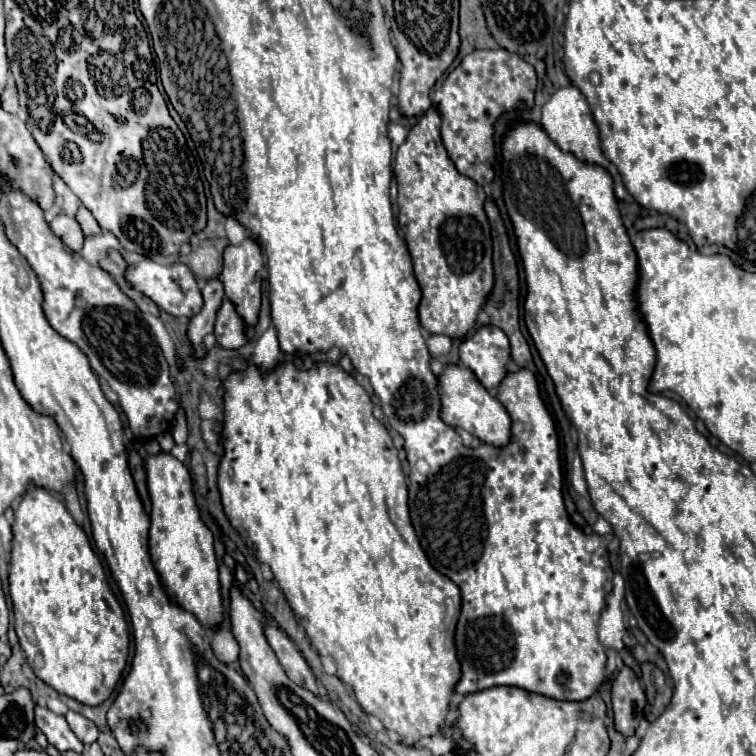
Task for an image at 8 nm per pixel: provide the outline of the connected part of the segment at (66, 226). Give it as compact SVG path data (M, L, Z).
M57 215L51 223L51 231L73 251L81 251L83 247L83 231L79 227L79 223L73 217L67 215Z

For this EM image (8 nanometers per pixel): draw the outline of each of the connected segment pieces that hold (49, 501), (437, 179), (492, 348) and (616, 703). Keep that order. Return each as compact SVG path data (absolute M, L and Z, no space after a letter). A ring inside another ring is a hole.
M31 487L23 495L19 507L15 509L13 535L9 585L13 589L11 601L15 611L15 631L23 651L27 653L31 669L57 693L83 705L101 705L115 691L115 685L127 665L129 629L125 613L109 589L99 557L93 553L83 529L69 515L65 503L43 487ZM27 623L31 625L33 635L25 633Z
M431 107L395 153L399 225L423 293L419 303L421 327L431 335L463 339L475 327L477 315L493 289L491 235L483 211L485 191L455 169L443 147L439 127L439 111Z
M487 325L461 343L459 357L461 363L477 375L485 389L493 391L507 375L511 345L501 329Z
M623 667L613 681L613 715L615 727L623 737L635 735L639 727L641 709L645 705L645 691L637 679L637 675Z

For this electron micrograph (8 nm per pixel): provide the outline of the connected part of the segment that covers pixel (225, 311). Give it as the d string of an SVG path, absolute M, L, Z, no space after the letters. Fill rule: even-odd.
M223 299L217 319L215 319L215 339L223 349L239 349L245 345L247 335L245 335L245 325L235 313L233 305L229 299Z

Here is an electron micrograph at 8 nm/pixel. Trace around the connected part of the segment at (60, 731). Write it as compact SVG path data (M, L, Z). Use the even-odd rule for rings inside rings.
M35 705L35 725L47 735L49 743L59 751L63 753L69 749L77 753L83 751L83 743L75 737L63 715L55 715L51 709Z

